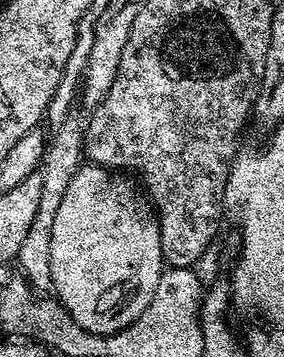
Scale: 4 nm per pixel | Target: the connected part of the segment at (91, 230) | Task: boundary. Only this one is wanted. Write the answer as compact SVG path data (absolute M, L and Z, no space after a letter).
M82 164L67 186L52 228L52 292L79 327L104 337L123 331L147 311L165 265L154 206L128 179L104 165Z

